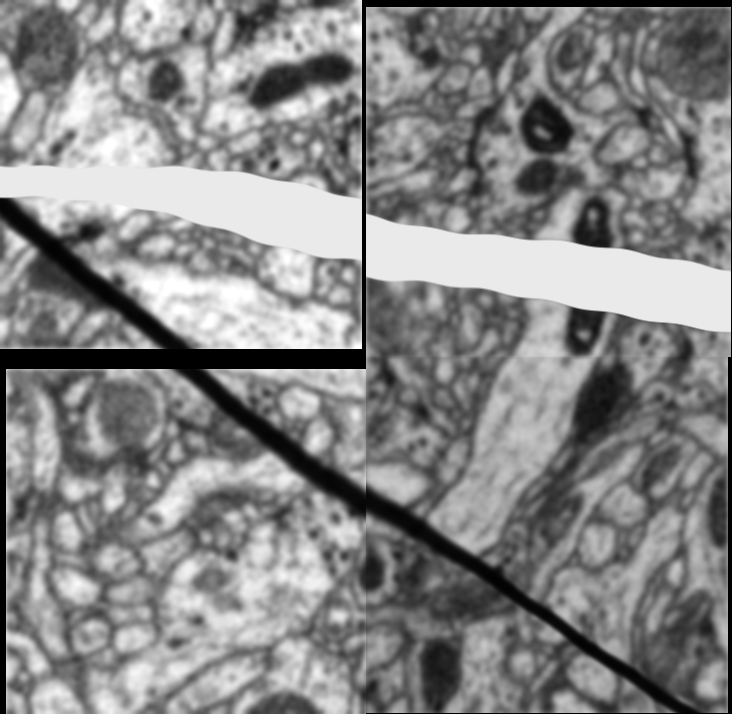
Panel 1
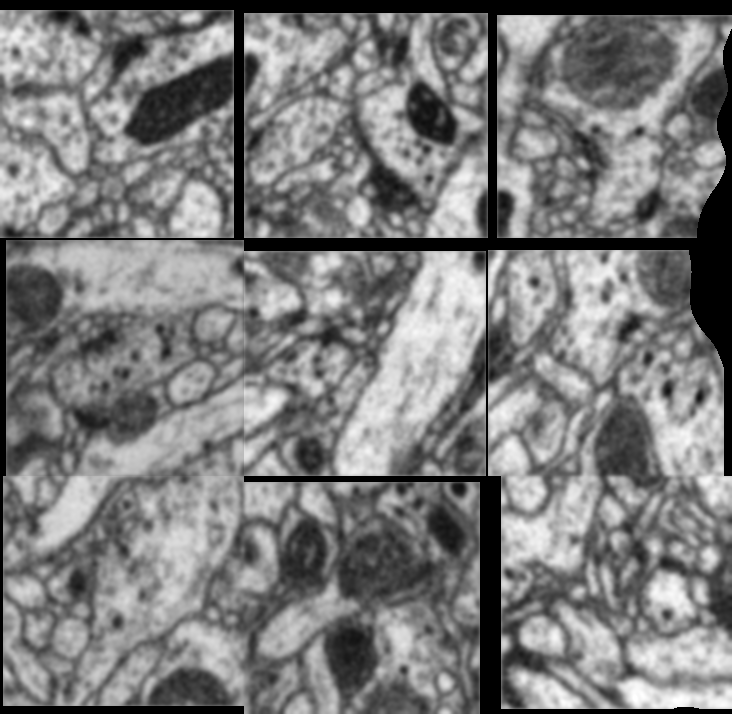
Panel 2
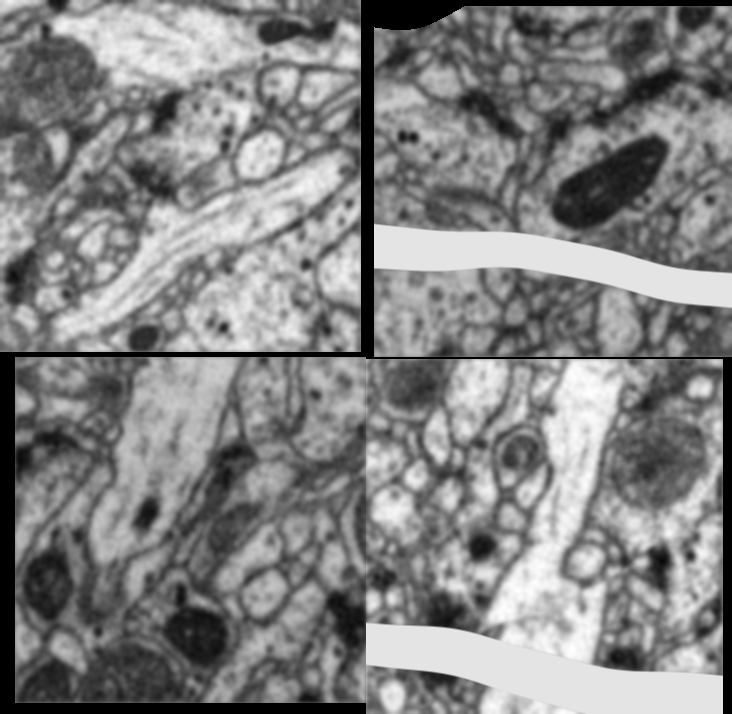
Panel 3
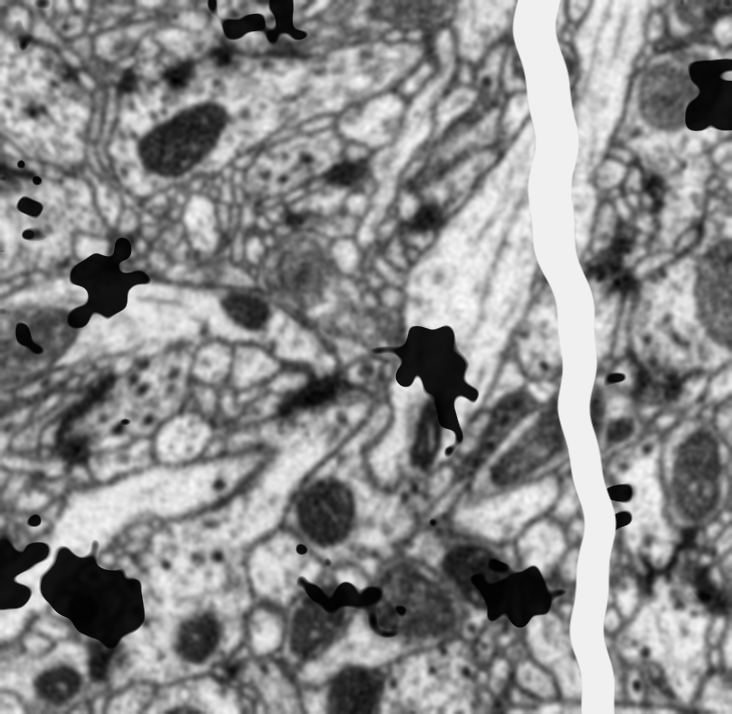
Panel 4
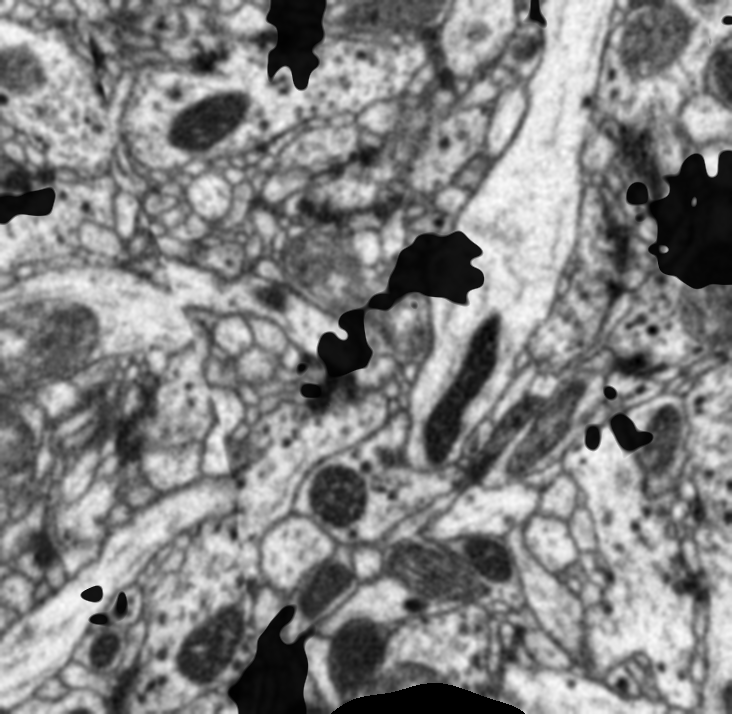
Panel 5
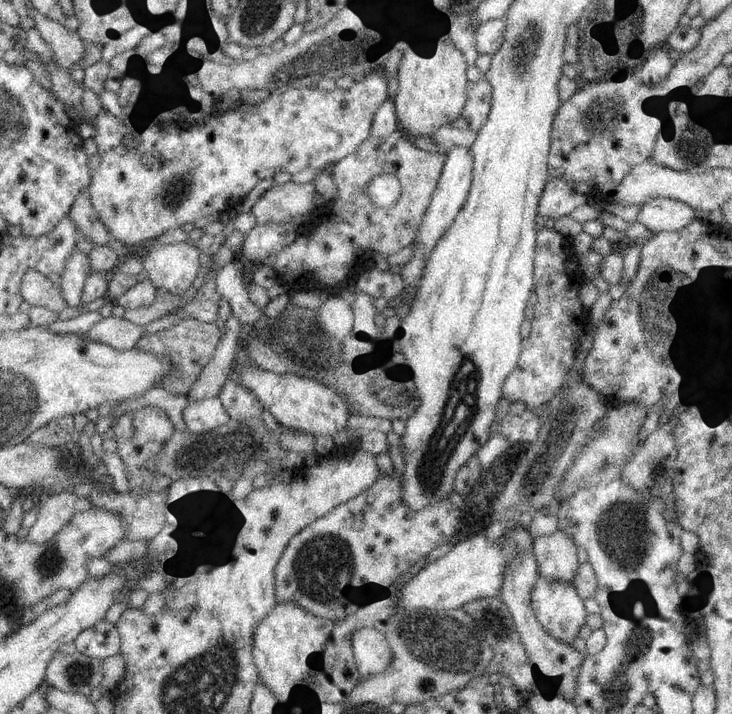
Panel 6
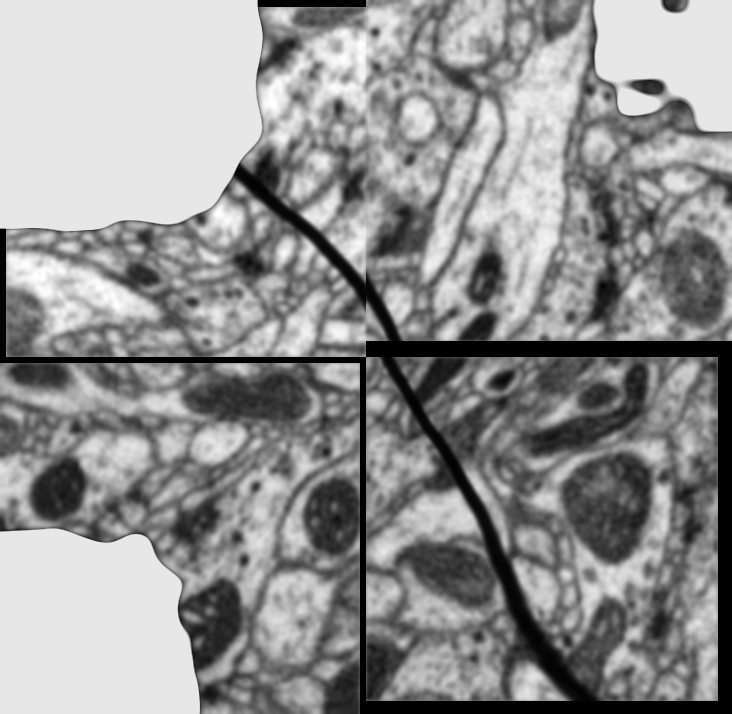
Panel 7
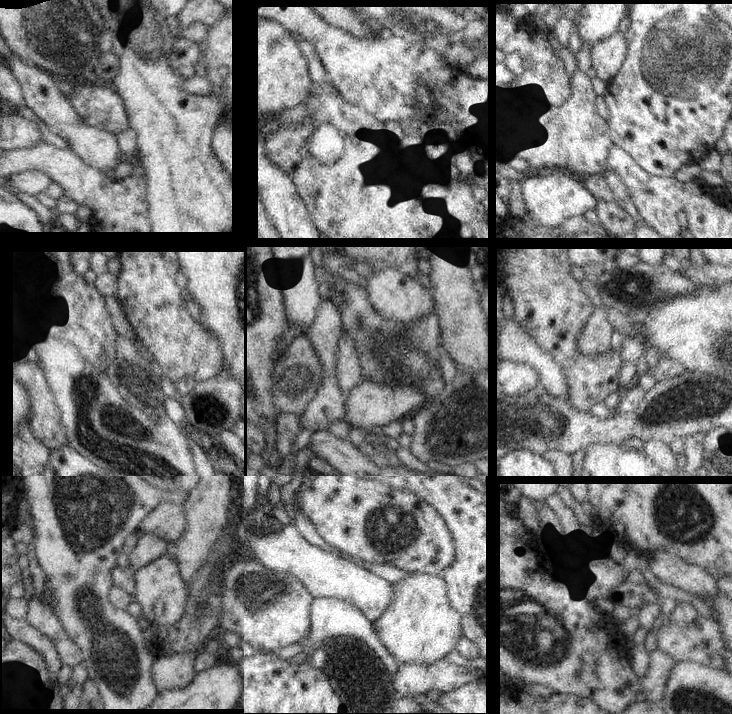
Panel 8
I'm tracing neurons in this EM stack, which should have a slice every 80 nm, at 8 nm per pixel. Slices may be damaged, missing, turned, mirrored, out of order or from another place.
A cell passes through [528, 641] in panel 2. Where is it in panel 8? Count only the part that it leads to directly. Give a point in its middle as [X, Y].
[172, 672]

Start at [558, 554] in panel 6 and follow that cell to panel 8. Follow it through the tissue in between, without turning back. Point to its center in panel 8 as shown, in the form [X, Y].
[149, 547]

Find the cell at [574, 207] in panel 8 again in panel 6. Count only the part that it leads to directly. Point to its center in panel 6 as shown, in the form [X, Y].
[175, 267]

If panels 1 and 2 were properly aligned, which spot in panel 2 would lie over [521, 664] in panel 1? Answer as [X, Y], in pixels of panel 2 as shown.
[445, 645]

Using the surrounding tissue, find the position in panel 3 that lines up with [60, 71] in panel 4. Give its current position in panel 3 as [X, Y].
[493, 123]

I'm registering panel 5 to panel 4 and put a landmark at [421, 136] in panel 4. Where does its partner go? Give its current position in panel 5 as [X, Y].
[425, 134]

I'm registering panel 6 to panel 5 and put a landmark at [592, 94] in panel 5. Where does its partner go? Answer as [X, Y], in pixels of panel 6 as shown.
[545, 159]

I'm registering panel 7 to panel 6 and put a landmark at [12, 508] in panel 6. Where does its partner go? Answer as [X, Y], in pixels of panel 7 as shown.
[24, 428]

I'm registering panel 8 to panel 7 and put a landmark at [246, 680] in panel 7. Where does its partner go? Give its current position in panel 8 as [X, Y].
[462, 661]

